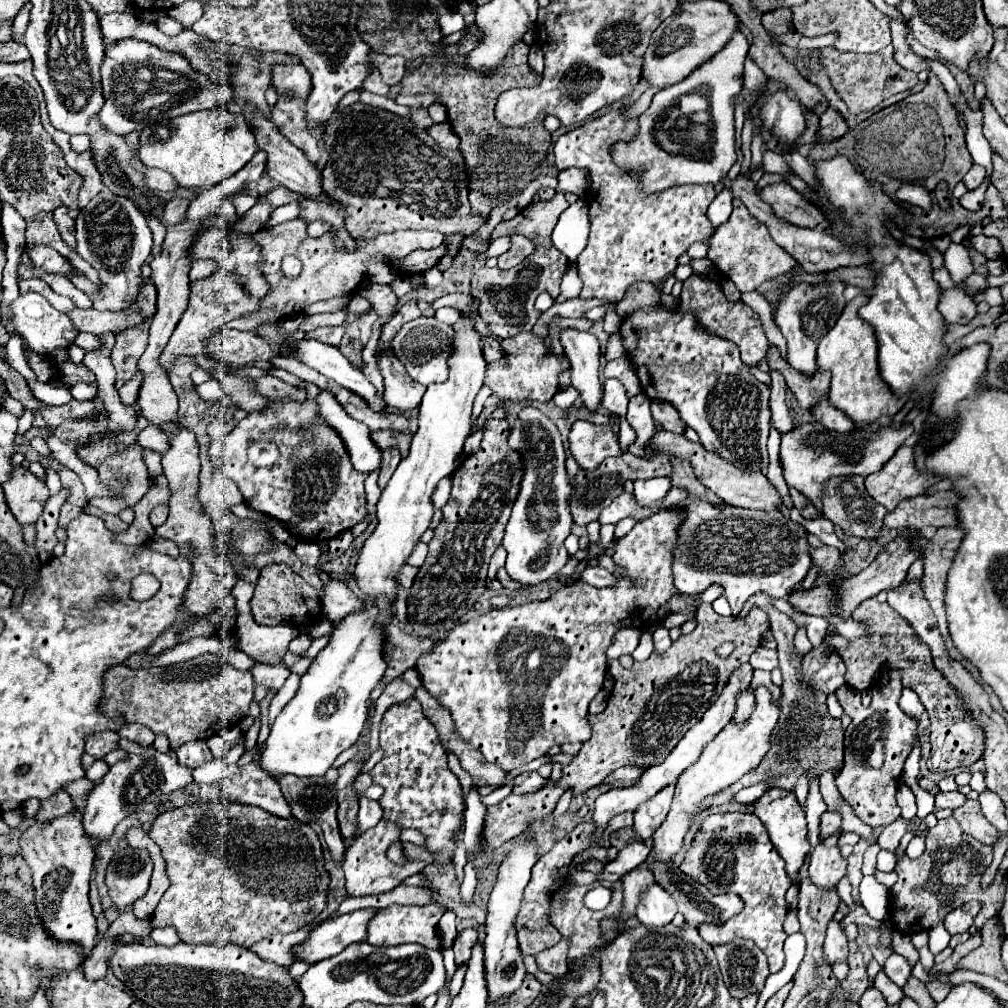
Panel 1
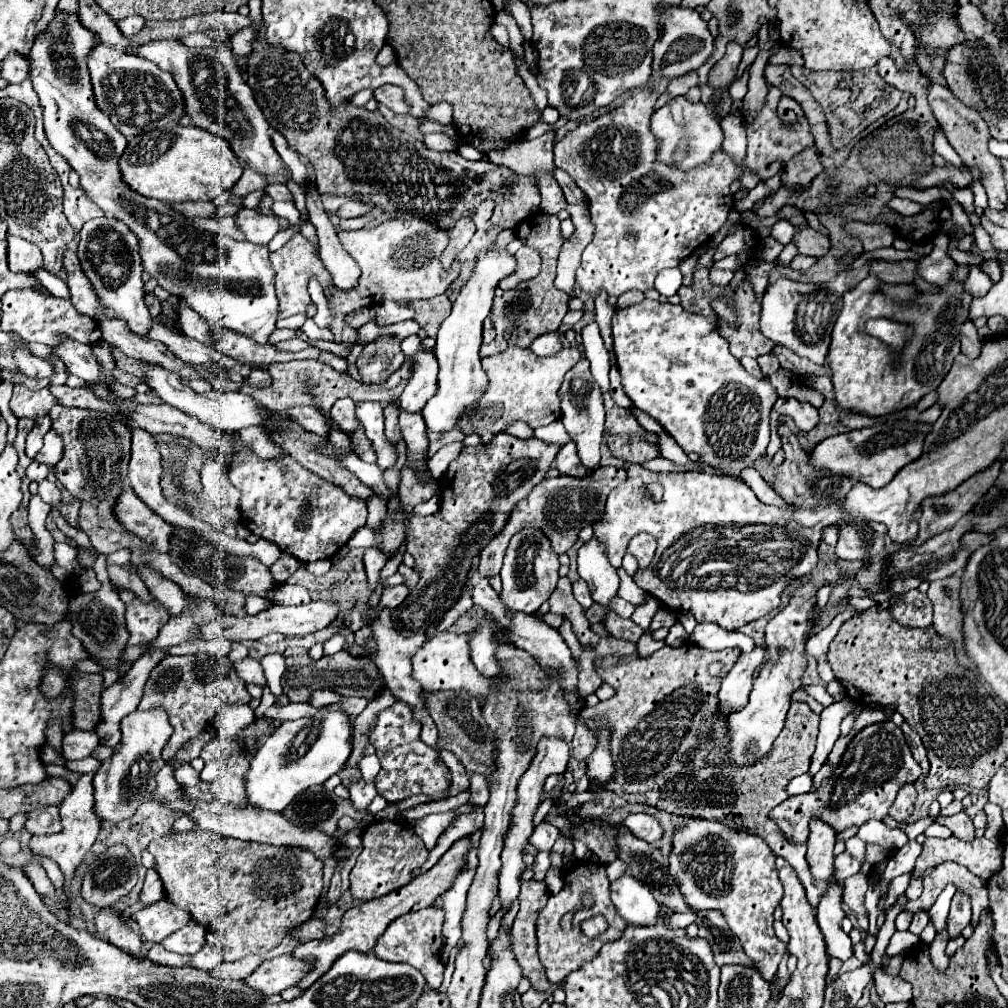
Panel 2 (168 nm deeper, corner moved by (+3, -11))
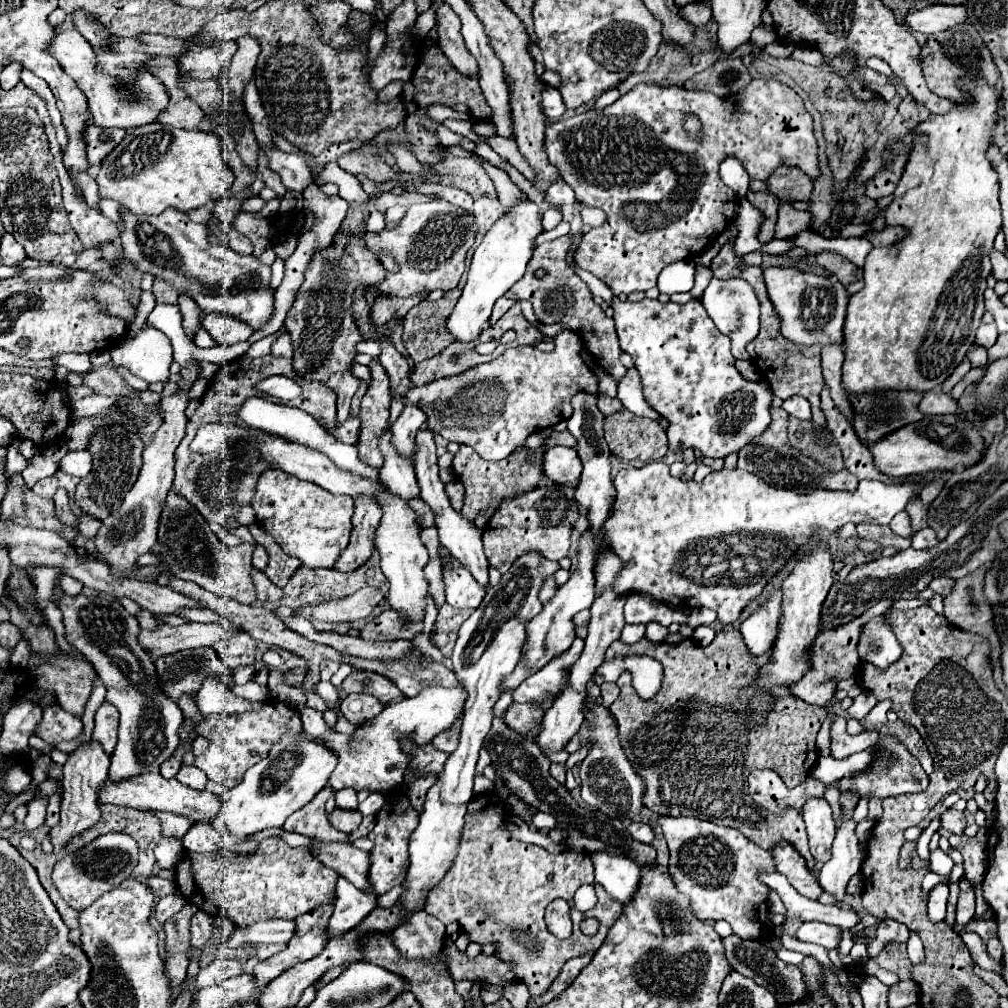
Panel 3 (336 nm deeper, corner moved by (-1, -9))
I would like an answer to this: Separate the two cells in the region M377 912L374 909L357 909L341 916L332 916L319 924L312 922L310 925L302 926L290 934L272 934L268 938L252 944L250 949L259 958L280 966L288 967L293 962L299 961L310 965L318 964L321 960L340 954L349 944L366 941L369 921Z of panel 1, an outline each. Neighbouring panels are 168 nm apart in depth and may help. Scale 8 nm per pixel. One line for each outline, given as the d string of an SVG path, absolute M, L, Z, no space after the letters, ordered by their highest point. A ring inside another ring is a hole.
M357 909L320 922L308 939L296 947L294 962L318 964L340 954L349 944L366 941L369 921L377 912L374 909Z
M312 922L310 925L290 932L290 934L272 934L268 938L252 944L251 952L263 960L288 967L294 962L296 947L308 939L309 934L317 925Z

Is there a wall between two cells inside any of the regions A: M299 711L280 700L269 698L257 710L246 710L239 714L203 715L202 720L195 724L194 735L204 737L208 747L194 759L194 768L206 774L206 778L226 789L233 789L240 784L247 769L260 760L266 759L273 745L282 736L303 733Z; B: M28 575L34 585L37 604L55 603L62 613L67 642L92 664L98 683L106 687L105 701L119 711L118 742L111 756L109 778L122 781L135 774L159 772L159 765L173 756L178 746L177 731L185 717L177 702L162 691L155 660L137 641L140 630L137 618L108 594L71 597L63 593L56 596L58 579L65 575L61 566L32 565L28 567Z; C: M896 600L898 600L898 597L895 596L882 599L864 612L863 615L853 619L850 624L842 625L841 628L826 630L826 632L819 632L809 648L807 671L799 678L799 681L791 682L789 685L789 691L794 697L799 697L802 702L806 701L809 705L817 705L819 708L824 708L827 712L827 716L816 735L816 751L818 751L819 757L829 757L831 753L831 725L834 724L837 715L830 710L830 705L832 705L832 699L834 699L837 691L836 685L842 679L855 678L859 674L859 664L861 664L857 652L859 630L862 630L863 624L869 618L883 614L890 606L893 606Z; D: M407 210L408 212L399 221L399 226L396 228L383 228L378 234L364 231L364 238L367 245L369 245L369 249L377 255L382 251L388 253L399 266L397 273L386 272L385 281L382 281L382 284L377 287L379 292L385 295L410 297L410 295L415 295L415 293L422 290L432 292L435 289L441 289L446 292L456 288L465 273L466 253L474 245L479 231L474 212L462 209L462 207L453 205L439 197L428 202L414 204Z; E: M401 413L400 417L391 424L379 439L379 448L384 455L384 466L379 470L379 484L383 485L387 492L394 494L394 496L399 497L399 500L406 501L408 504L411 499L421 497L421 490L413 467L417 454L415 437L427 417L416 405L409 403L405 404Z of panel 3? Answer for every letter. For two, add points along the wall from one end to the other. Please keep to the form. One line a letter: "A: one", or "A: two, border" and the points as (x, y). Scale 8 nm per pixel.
A: one
B: one
C: one
D: one
E: two, border (389, 429), (390, 444), (399, 455), (412, 464)

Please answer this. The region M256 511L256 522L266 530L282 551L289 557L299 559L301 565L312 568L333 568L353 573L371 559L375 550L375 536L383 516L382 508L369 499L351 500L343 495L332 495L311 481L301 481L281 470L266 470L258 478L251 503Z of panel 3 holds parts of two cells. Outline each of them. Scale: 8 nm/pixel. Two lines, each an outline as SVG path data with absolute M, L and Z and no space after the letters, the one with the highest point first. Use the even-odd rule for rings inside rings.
M277 469L266 470L258 478L251 507L256 511L255 523L276 540L277 545L280 545L286 555L299 559L304 567L333 568L342 551L349 544L355 509L354 500L343 495L332 495L311 481L301 481L293 475Z
M357 499L354 503L349 544L333 567L344 573L353 573L376 552L375 536L383 516L382 508L376 502Z

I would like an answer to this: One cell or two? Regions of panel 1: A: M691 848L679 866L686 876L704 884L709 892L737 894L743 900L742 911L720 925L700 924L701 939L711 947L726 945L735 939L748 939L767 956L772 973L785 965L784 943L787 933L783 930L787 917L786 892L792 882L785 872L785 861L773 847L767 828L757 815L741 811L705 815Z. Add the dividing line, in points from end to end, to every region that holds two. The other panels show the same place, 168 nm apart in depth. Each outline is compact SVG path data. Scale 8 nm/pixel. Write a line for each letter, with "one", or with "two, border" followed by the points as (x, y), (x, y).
A: one

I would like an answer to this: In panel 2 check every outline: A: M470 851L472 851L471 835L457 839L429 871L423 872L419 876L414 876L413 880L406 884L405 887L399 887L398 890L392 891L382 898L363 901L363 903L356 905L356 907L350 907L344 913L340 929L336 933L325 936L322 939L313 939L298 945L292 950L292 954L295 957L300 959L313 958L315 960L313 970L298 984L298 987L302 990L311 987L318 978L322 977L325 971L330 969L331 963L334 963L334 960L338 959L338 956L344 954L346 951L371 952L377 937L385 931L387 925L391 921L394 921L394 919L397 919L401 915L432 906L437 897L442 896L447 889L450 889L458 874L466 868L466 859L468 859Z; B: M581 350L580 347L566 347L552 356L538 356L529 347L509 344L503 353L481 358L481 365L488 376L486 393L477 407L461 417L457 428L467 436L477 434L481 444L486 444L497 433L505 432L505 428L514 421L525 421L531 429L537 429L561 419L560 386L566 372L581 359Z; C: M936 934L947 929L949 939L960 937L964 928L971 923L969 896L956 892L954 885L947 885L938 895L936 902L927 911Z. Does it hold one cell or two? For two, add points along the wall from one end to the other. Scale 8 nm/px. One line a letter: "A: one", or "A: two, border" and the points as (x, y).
A: one
B: one
C: two, border (957, 892), (950, 901), (946, 928)

